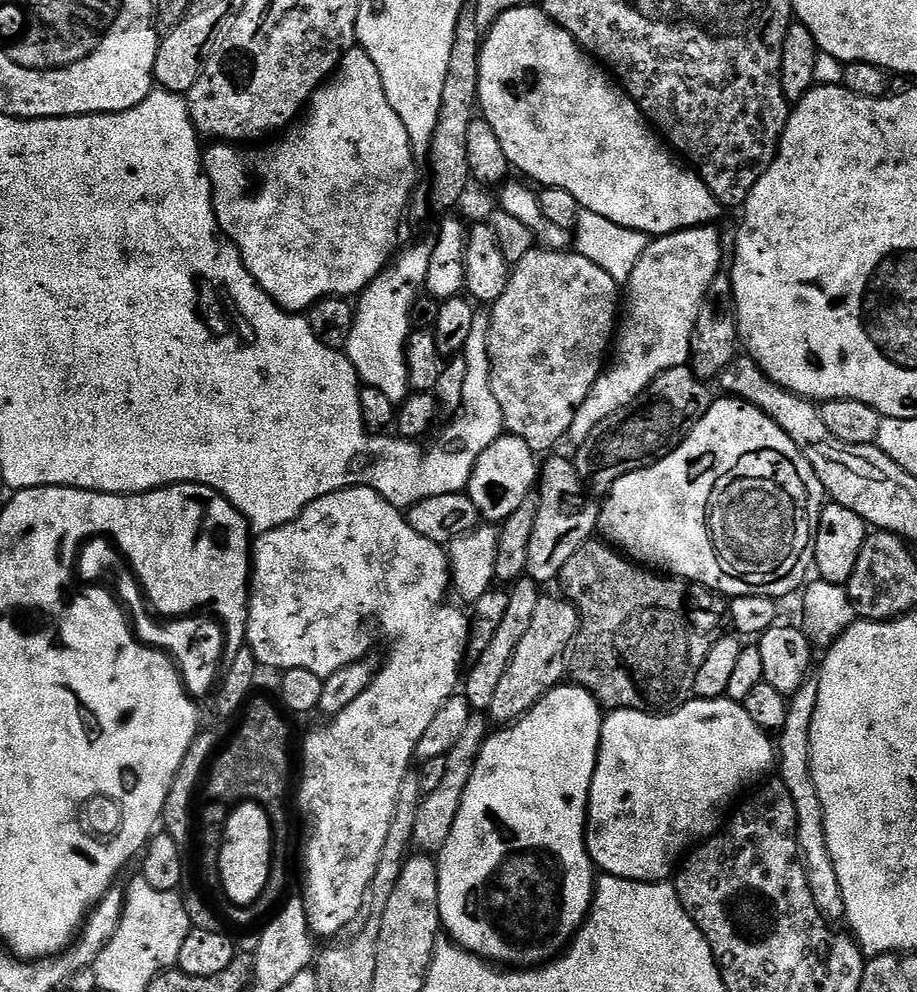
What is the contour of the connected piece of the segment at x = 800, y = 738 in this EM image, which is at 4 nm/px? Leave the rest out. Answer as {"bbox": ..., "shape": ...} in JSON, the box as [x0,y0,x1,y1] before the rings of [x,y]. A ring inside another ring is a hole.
{"bbox":[778,682,846,922],"shape":[[[809,682],[788,700],[786,726],[778,733],[778,768],[780,764],[779,783],[790,790],[796,806],[796,841],[800,847],[800,858],[808,872],[808,885],[814,894],[814,902],[818,910],[829,922],[843,921],[846,913],[842,890],[838,886],[838,874],[834,870],[834,862],[830,858],[822,798],[818,798],[818,786],[814,786],[812,773],[812,755],[810,754],[810,726],[814,718],[814,710],[818,706],[818,683]]]}

